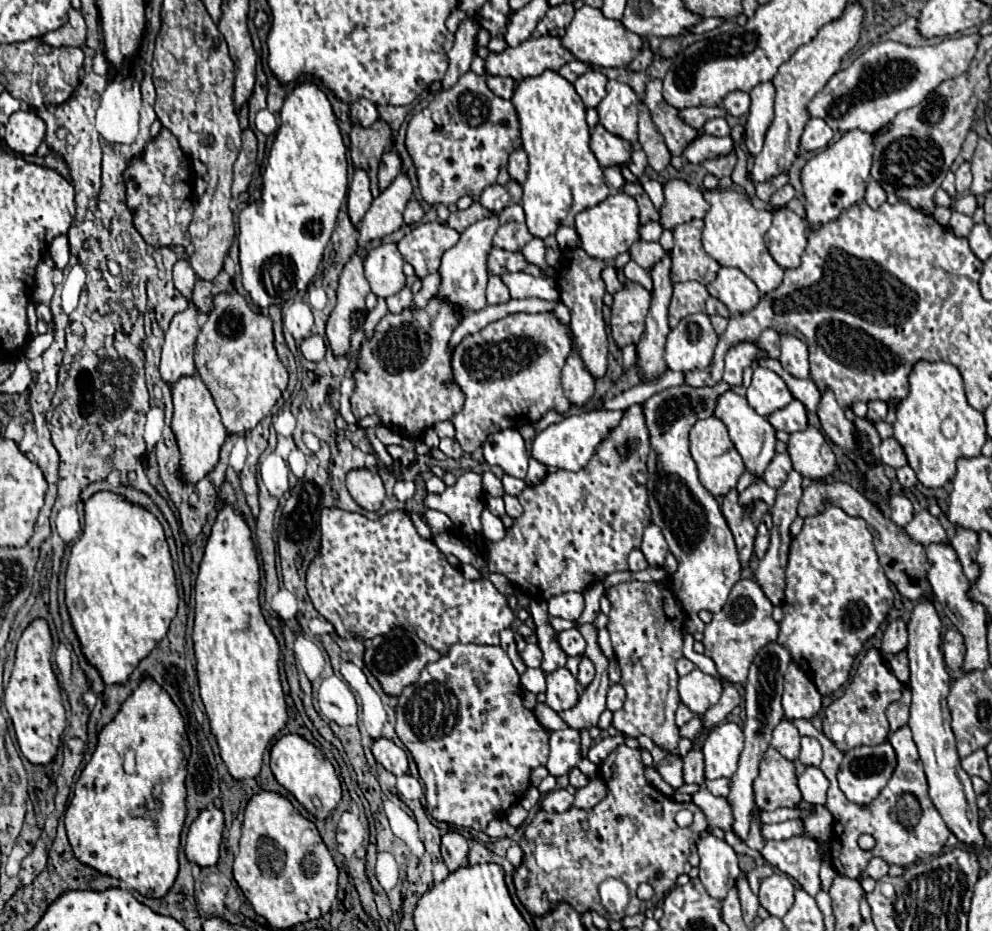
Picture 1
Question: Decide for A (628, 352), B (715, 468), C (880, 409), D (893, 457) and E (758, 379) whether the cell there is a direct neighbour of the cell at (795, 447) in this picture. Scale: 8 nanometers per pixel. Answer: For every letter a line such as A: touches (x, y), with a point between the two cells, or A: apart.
A: apart
B: apart
C: apart
D: apart
E: apart

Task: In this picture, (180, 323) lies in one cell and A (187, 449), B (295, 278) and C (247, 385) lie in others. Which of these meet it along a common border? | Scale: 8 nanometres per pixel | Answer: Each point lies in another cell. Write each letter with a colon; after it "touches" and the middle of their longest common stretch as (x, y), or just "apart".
A: touches (181, 377)
B: apart
C: touches (194, 352)

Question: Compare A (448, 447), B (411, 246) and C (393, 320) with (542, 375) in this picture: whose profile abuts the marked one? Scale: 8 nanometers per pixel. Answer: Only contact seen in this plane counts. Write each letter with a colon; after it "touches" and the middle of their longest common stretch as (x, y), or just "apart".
A: touches (459, 444)
B: apart
C: touches (457, 385)

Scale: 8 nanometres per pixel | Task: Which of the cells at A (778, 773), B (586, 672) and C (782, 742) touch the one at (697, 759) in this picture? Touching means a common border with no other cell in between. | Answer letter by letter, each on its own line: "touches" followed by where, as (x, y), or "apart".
A: apart
B: apart
C: apart

